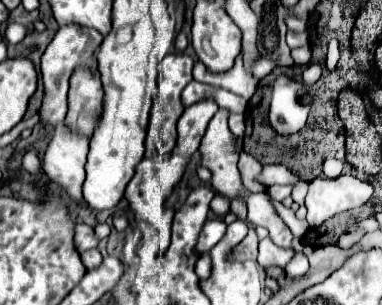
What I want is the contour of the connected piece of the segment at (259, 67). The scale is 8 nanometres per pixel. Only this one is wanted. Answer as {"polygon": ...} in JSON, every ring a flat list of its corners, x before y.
{"polygon":[[260,56,260,60,254,64,254,68,252,68,252,74,254,74,254,78,256,80,262,80,264,76,268,76,270,72,272,72,272,62,268,62,268,58,264,58,264,56]]}

